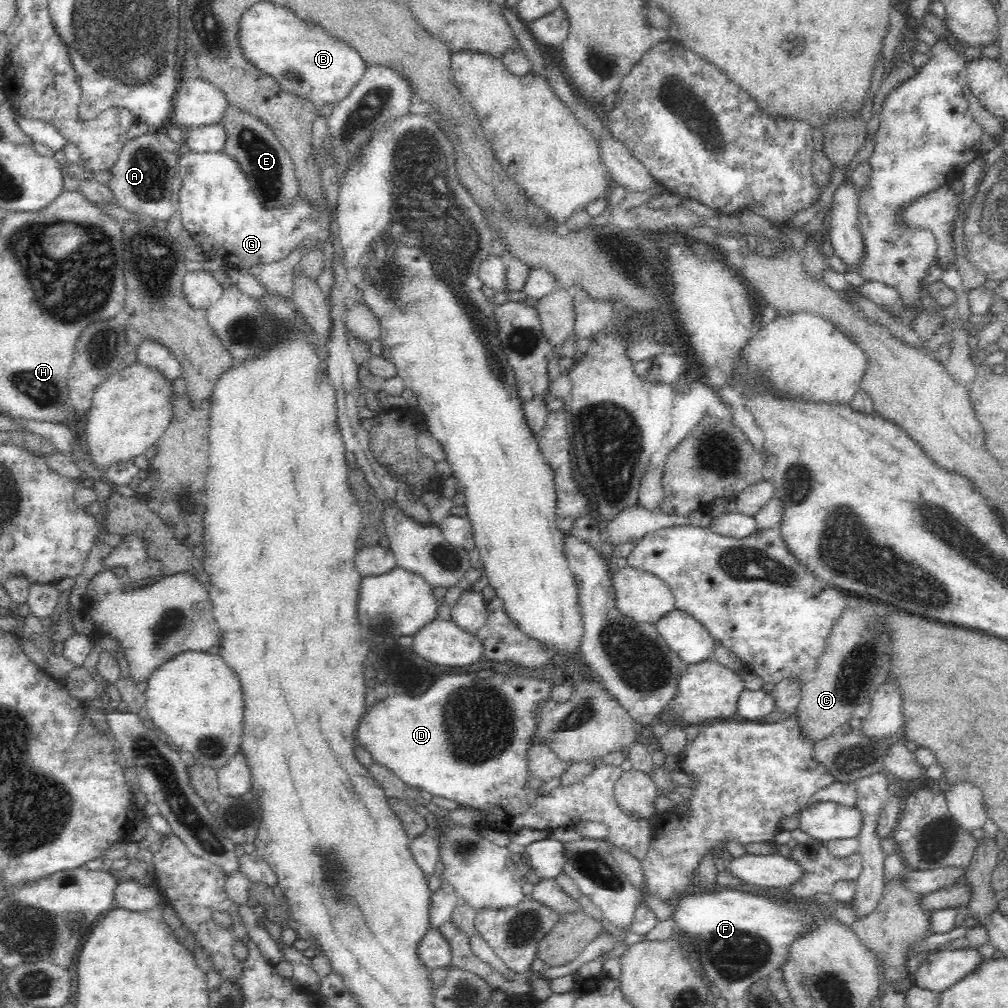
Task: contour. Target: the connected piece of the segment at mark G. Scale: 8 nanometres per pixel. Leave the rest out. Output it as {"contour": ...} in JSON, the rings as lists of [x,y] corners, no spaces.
{"contour":[[[224,149],[219,151],[206,151],[206,152],[198,152],[194,150],[190,150],[186,154],[179,155],[179,159],[177,162],[177,172],[178,177],[182,179],[182,186],[176,196],[176,205],[177,205],[177,214],[181,219],[183,227],[188,230],[188,234],[190,234],[190,238],[193,238],[196,242],[202,246],[203,256],[206,259],[212,259],[215,256],[222,258],[224,264],[230,268],[247,268],[257,265],[266,265],[266,264],[275,264],[276,262],[280,262],[280,260],[284,260],[286,256],[290,256],[292,252],[296,252],[296,250],[300,250],[302,254],[306,254],[306,252],[310,252],[310,250],[316,250],[316,248],[321,248],[322,244],[326,244],[326,242],[330,242],[330,240],[336,240],[336,232],[332,232],[330,230],[330,222],[332,222],[332,218],[330,216],[336,216],[336,208],[332,208],[332,206],[324,205],[314,205],[312,202],[308,201],[308,199],[302,199],[304,193],[299,192],[295,194],[296,198],[292,200],[288,200],[288,204],[283,207],[266,207],[262,201],[257,199],[255,192],[251,190],[249,185],[248,177],[246,177],[246,173],[242,171],[242,167],[240,167],[240,163],[230,153],[226,153]]]}

